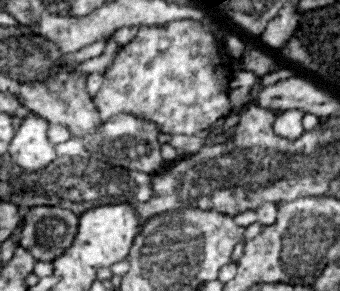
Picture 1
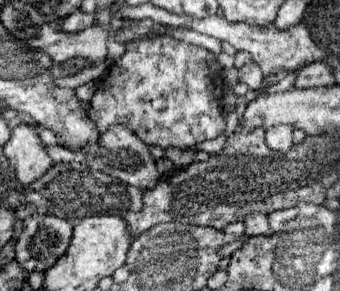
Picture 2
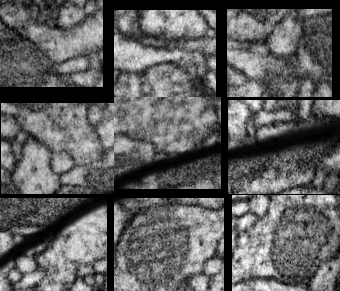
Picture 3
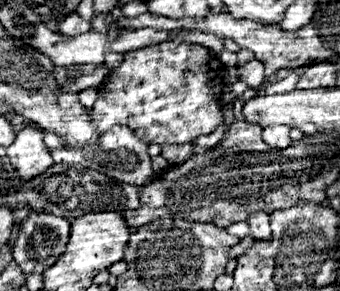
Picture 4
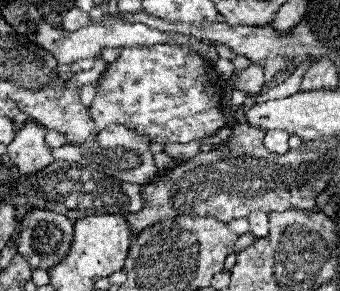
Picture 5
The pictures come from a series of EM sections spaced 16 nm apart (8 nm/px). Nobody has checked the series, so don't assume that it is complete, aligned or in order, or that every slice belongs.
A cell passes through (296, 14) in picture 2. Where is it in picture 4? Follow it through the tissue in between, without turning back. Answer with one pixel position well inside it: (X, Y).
(299, 15)

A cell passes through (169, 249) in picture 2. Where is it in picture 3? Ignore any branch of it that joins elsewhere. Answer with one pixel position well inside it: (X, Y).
(162, 247)

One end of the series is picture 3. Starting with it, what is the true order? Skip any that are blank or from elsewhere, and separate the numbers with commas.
3, 1, 5, 4, 2

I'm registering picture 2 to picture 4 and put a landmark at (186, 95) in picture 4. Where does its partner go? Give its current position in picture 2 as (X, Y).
(187, 96)

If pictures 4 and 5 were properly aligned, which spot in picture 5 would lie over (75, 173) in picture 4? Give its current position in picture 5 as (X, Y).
(74, 172)

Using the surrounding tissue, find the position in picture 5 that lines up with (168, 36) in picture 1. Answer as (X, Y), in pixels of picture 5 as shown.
(151, 58)

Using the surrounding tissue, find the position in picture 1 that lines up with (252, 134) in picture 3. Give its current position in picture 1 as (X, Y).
(255, 99)

